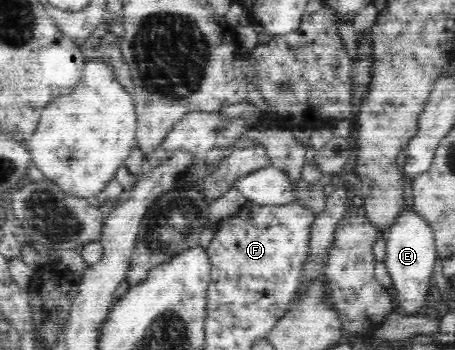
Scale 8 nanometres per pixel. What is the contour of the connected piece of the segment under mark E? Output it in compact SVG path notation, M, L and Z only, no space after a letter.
M404 210L394 225L390 227L385 245L384 263L393 282L392 289L396 289L398 301L406 309L404 313L414 313L416 309L422 307L428 295L430 277L434 271L435 260L439 257L435 250L434 232L416 211Z

